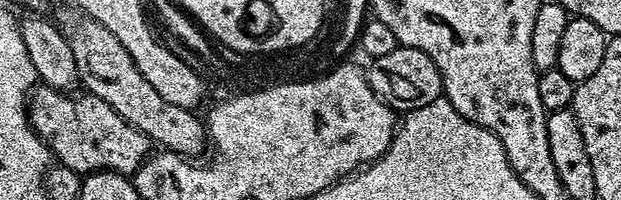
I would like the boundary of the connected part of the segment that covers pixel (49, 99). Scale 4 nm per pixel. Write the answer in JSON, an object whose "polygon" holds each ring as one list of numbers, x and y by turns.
{"polygon":[[40,84,27,99,28,124,33,132,48,145,52,157,66,168,74,168,81,176,95,174,97,170,114,170,125,176,135,175,141,164,153,153,154,143,138,132,106,100,87,92,81,98]]}

